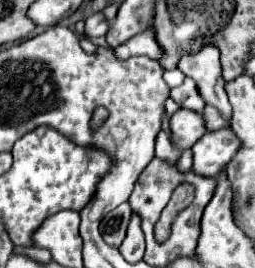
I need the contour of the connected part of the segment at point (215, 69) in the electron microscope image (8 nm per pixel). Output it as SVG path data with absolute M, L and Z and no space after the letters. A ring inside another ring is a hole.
M203 46L197 54L185 54L179 62L179 68L185 76L191 76L205 96L205 102L219 108L225 118L231 118L231 104L225 92L225 80L221 74L221 60L219 48Z

